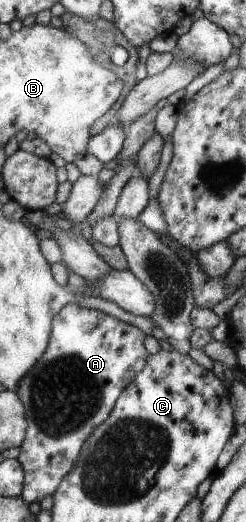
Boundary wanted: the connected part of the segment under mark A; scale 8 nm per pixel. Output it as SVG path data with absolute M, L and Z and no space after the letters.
M68 303L62 307L62 310L56 314L54 322L51 324L51 333L49 338L49 348L42 356L42 360L38 362L29 372L28 375L22 378L22 384L19 384L19 388L16 392L19 394L20 400L24 403L25 415L27 420L27 429L24 442L19 446L20 453L17 458L22 464L25 471L24 487L21 492L21 496L29 505L34 502L40 503L45 496L54 494L54 491L58 488L62 478L66 476L67 472L71 472L74 462L80 454L80 450L83 450L83 444L86 439L94 432L94 429L100 424L104 423L108 415L112 412L112 409L116 406L117 400L122 396L126 387L133 382L134 378L138 376L139 372L145 368L145 364L149 358L149 352L147 351L145 340L147 335L138 329L138 327L125 323L114 316L108 315L103 311L85 308L78 303Z

